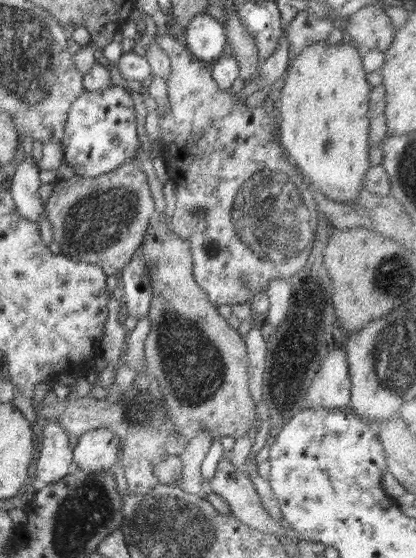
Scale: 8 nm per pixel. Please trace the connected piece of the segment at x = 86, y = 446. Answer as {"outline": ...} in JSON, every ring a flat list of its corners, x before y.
{"outline":[[91,429,83,433,73,448,73,463,82,471,113,471,119,461,119,437,110,429]]}

